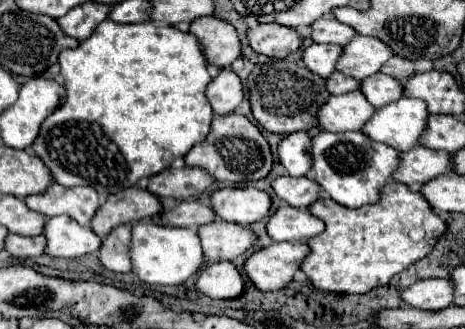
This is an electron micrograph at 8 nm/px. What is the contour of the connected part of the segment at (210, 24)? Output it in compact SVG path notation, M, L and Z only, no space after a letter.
M218 17L196 19L190 27L190 33L194 33L202 41L204 53L206 53L206 59L210 65L226 69L236 59L242 57L238 31L230 23L226 23Z

